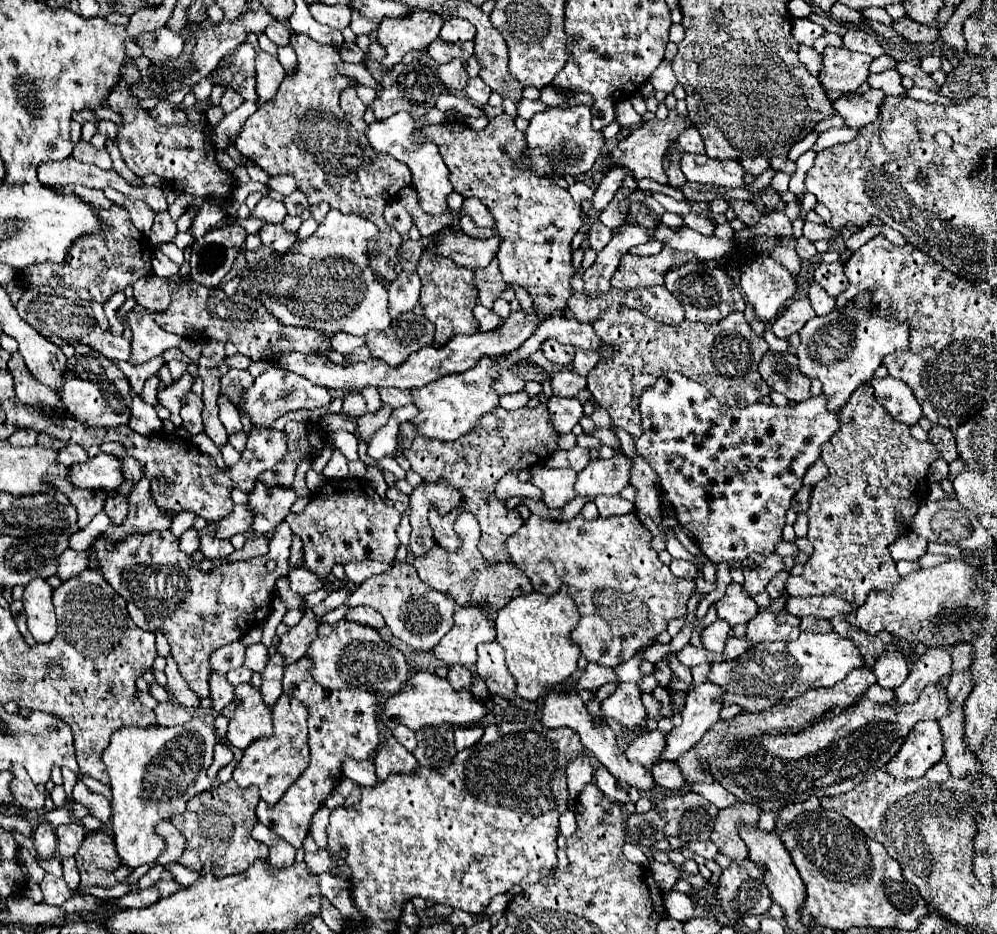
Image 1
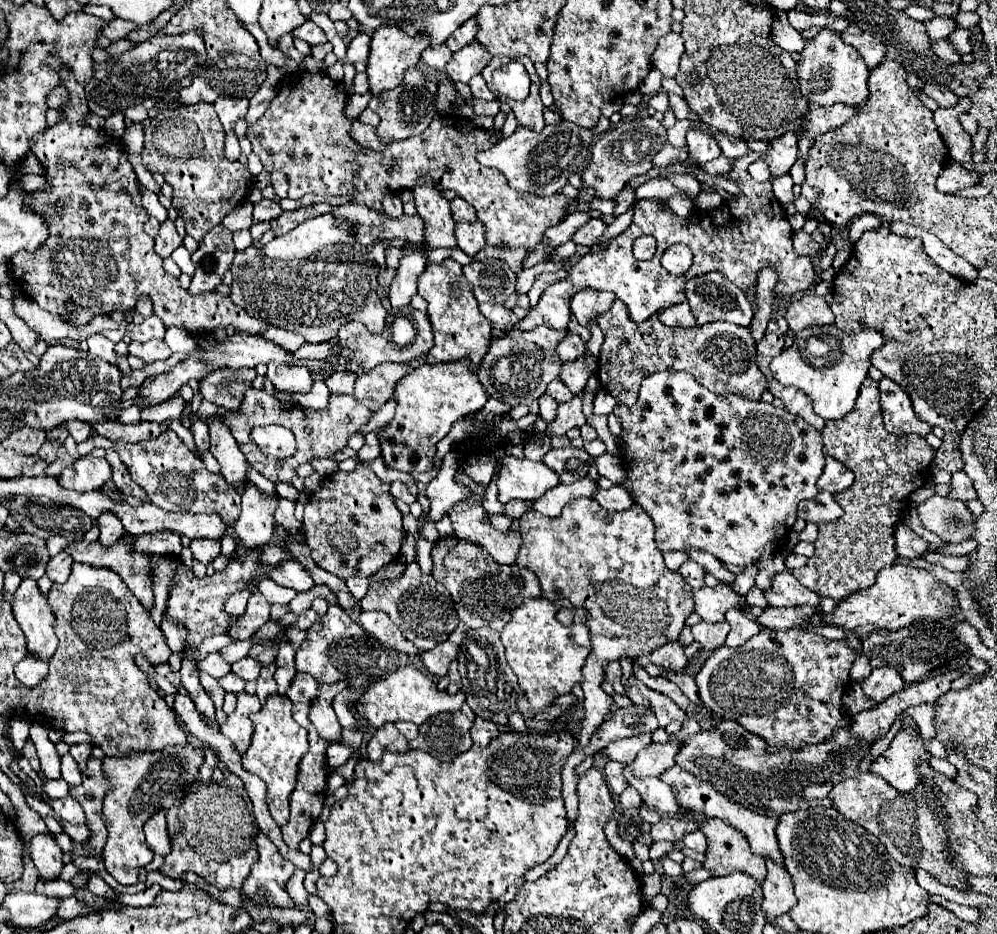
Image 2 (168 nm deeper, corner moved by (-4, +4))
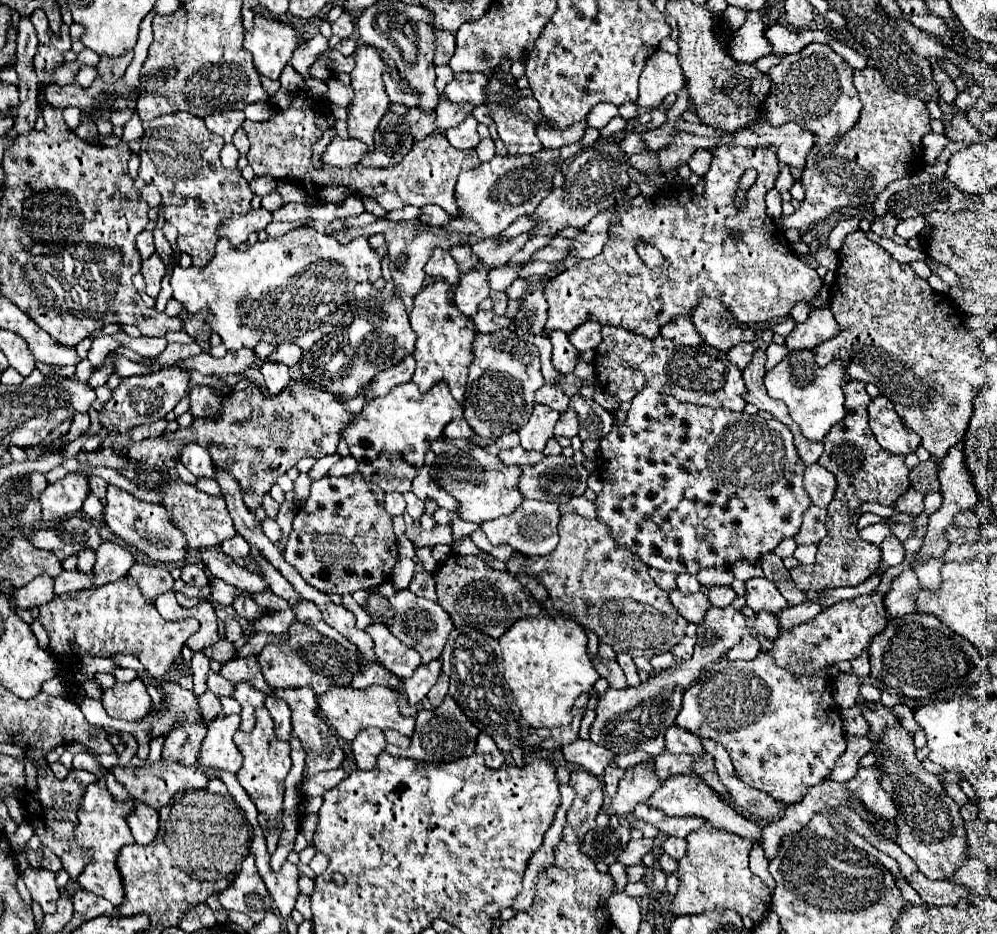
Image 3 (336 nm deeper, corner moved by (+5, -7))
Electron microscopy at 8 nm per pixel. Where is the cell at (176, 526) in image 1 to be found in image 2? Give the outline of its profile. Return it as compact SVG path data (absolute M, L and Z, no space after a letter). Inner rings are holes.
M157 531L151 535L137 535L135 547L139 553L167 553L167 555L179 555L181 553L181 537L173 531Z

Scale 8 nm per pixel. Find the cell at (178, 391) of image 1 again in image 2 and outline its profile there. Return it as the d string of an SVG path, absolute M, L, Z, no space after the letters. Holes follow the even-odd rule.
M177 393L177 395L173 395L169 401L163 401L163 403L145 407L145 409L141 411L141 421L163 423L165 419L179 419L183 407L185 407L185 399Z

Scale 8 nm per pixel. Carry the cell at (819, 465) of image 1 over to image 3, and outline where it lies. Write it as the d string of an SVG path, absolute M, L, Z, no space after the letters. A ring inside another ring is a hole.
M812 464L806 468L806 474L804 474L804 490L810 496L814 506L826 508L834 498L836 478L820 464Z

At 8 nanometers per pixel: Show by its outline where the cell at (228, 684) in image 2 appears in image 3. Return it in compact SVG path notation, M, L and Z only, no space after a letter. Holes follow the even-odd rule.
M204 692L200 698L200 722L204 726L208 726L212 720L216 720L216 716L222 712L222 706L220 706L220 700L218 696L212 696L212 692Z

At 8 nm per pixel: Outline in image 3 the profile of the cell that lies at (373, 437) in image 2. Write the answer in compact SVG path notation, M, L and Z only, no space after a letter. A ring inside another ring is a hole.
M352 456L340 458L328 472L328 476L348 476L356 472L356 460L352 460Z

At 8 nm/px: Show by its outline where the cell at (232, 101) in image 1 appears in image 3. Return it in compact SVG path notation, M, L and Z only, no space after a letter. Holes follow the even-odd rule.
M230 110L230 112L222 112L222 114L212 114L212 116L204 118L204 122L206 122L206 126L208 126L210 132L222 136L226 142L232 142L234 132L244 122L244 112Z

